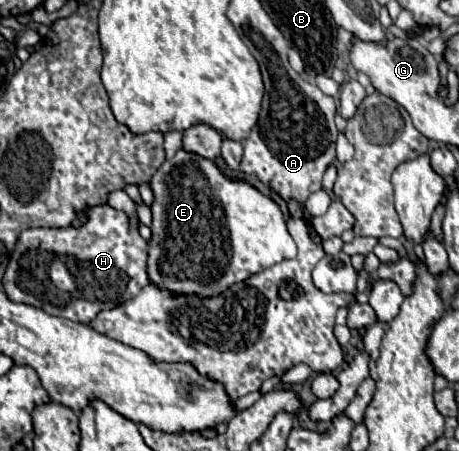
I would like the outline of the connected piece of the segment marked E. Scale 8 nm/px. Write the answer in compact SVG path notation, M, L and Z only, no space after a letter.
M178 149L172 159L166 159L150 179L154 201L152 211L152 239L148 241L148 279L174 295L218 297L230 285L248 279L284 259L296 257L296 243L286 231L284 215L276 201L258 191L246 181L228 179L212 159L200 157L192 151Z

